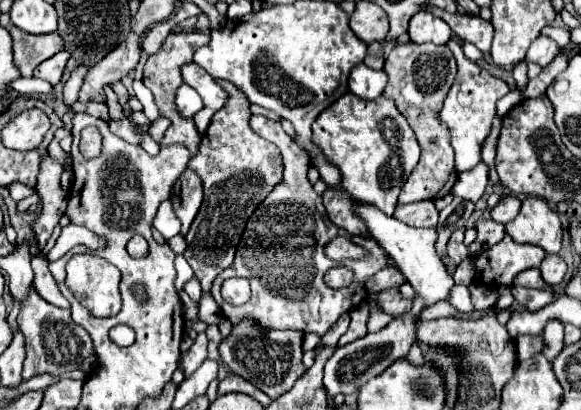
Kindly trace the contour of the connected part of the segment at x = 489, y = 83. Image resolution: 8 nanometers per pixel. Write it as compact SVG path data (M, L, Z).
M450 38L448 48L452 50L452 54L458 62L458 74L444 100L440 120L448 126L448 130L452 134L452 146L456 152L456 170L464 172L464 170L472 170L480 162L480 148L482 148L482 142L486 140L486 136L490 134L490 126L496 116L496 102L504 94L508 94L508 86L506 86L506 82L494 78L488 70L480 68L476 62L468 60L462 52L458 38Z

